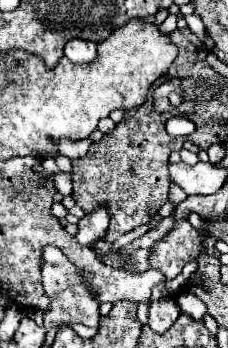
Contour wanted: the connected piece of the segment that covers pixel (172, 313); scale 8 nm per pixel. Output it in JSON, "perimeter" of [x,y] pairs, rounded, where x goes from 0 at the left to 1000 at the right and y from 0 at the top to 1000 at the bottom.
{"perimeter":[[[724,851],[706,862],[662,868],[654,879],[654,937],[689,954],[724,954],[794,902],[785,874],[759,862],[759,851]]]}

